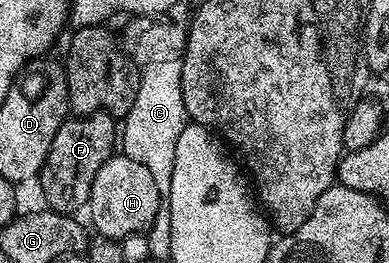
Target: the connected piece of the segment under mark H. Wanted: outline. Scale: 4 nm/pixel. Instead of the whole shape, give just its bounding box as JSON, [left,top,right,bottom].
[88,154,164,241]

